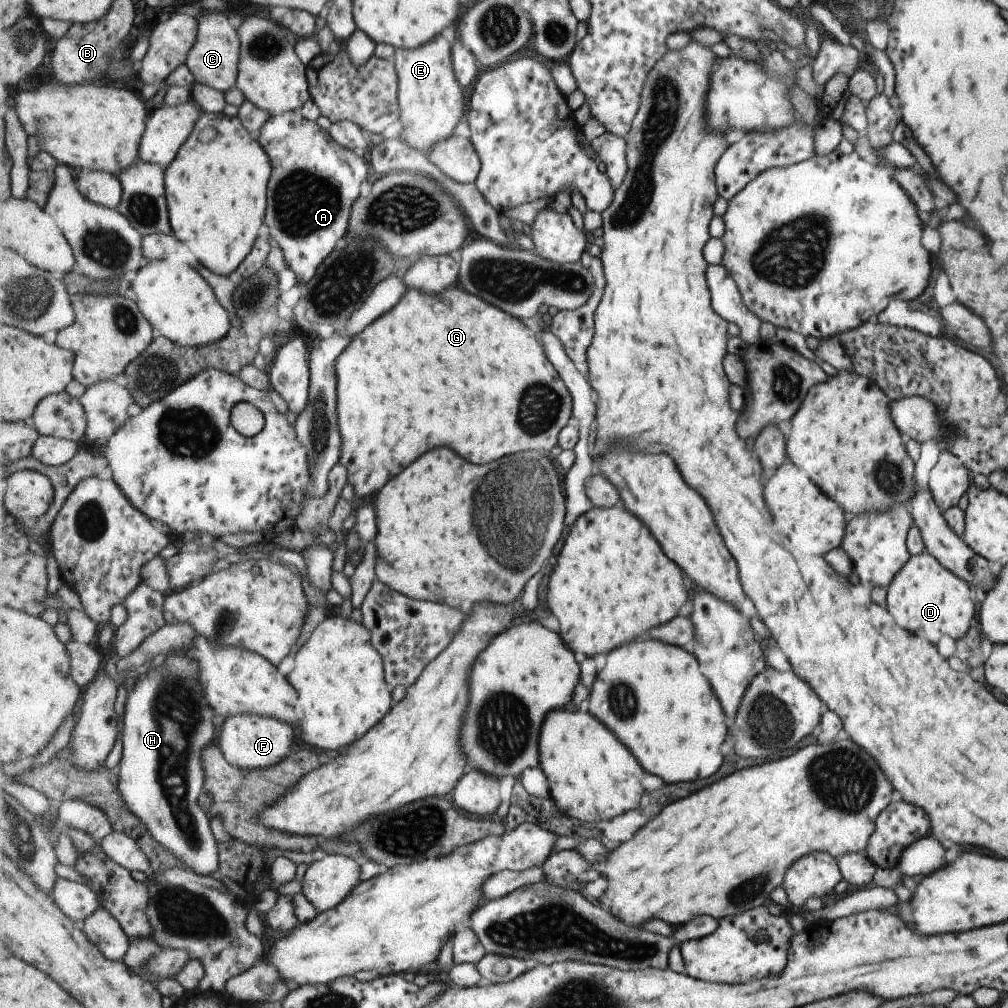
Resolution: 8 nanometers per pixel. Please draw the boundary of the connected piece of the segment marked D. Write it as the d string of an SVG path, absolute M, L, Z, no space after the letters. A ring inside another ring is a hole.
M925 550L910 555L905 564L899 568L895 576L885 587L885 608L893 616L895 624L917 634L921 638L937 644L942 636L950 636L953 640L961 638L969 626L969 620L975 614L977 604L969 598L967 583L938 564Z

